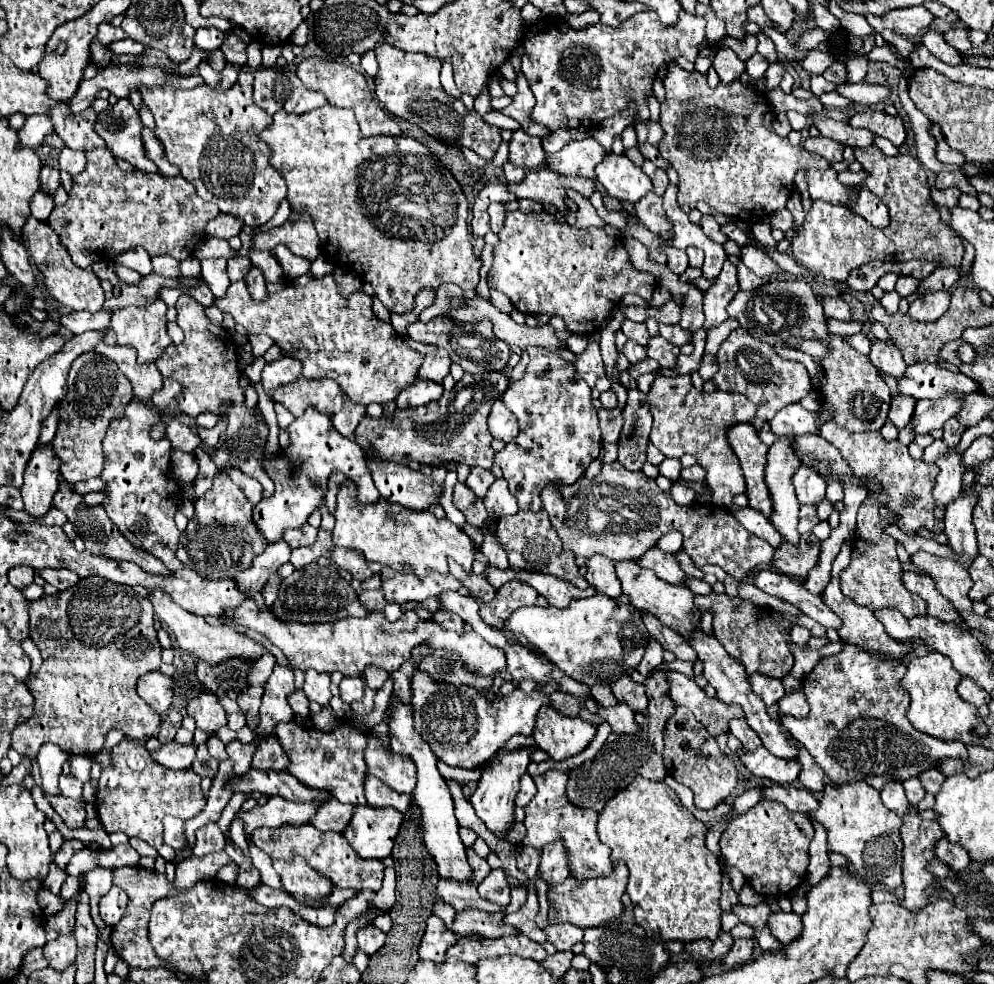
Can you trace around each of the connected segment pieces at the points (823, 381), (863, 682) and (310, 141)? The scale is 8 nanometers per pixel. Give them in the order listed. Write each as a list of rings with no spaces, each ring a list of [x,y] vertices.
[[[827,336],[819,338],[823,346],[829,348],[829,354],[823,358],[813,358],[819,366],[817,378],[817,390],[823,392],[823,410],[831,408],[833,422],[839,428],[845,428],[849,432],[869,432],[869,430],[881,430],[887,422],[889,402],[891,394],[887,384],[883,382],[883,376],[877,372],[877,368],[869,362],[867,356],[859,354],[843,336]]]
[[[843,644],[839,654],[823,656],[819,664],[809,672],[809,676],[803,678],[803,692],[811,706],[809,714],[805,718],[781,716],[781,722],[809,750],[813,760],[825,770],[831,782],[839,786],[863,780],[881,792],[889,780],[901,782],[907,778],[915,778],[923,770],[937,768],[943,758],[961,758],[963,762],[967,762],[967,750],[961,740],[937,740],[913,728],[907,718],[909,698],[899,686],[903,672],[903,664],[881,662],[879,658],[853,644]]]
[[[325,104],[321,108],[317,108],[315,112],[309,112],[305,116],[291,116],[285,112],[277,112],[277,116],[273,118],[273,124],[269,128],[265,128],[259,136],[269,148],[271,148],[271,158],[269,164],[285,178],[287,182],[287,200],[291,204],[293,212],[307,212],[313,222],[315,228],[319,232],[321,244],[325,246],[335,246],[337,254],[335,260],[339,266],[351,268],[353,272],[361,270],[361,280],[369,282],[377,294],[377,298],[395,314],[407,314],[413,310],[413,298],[419,294],[421,288],[431,286],[431,288],[439,288],[443,282],[453,282],[459,284],[463,290],[475,290],[475,286],[479,284],[479,270],[481,270],[481,260],[477,260],[473,256],[473,236],[467,228],[467,216],[469,216],[469,202],[463,194],[461,184],[453,178],[453,174],[437,160],[437,156],[433,156],[421,142],[409,138],[409,136],[371,136],[365,138],[359,132],[359,124],[355,120],[355,114],[351,110],[345,108],[335,108],[331,104]]]

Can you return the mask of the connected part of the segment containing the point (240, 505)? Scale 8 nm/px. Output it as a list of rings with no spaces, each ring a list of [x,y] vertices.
[[[225,474],[213,478],[213,486],[195,502],[195,516],[181,536],[177,558],[207,580],[225,580],[253,566],[253,558],[267,548],[267,540],[251,518],[251,504]]]

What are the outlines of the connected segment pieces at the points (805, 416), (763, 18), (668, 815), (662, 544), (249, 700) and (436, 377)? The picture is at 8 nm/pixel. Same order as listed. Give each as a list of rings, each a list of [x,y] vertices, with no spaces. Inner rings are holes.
[[[799,402],[785,406],[777,416],[769,422],[771,432],[777,436],[799,436],[799,434],[819,434],[819,424],[817,424],[817,414],[807,412]]]
[[[757,4],[757,6],[753,6],[753,8],[749,8],[749,12],[747,12],[747,18],[751,20],[751,22],[755,22],[755,24],[759,24],[761,28],[765,28],[765,26],[773,26],[771,24],[771,20],[769,20],[769,16],[763,12],[763,8],[761,8],[761,4]]]
[[[635,776],[633,782],[613,796],[599,814],[599,840],[611,848],[611,862],[623,860],[627,864],[627,894],[633,902],[635,922],[655,942],[691,942],[701,938],[715,940],[721,930],[721,868],[717,856],[705,846],[705,830],[705,824],[699,822],[687,808],[683,808],[679,796],[663,780],[647,780],[643,776]]]
[[[671,532],[671,534],[665,534],[659,542],[657,542],[657,548],[667,552],[667,554],[677,554],[681,550],[681,534],[679,532]]]
[[[251,686],[249,690],[241,692],[237,696],[237,704],[243,710],[245,718],[247,718],[247,726],[251,730],[255,730],[259,726],[259,704],[261,704],[261,696],[263,696],[263,686]]]
[[[403,338],[403,340],[405,340],[405,344],[407,344],[411,350],[415,350],[415,352],[419,352],[419,354],[425,356],[425,360],[423,360],[423,364],[421,364],[421,368],[419,368],[417,378],[433,380],[433,382],[439,382],[439,384],[441,384],[443,378],[449,374],[449,366],[451,366],[449,354],[447,354],[445,350],[441,350],[441,348],[425,346],[425,344],[413,342],[413,340],[409,340],[409,338]]]

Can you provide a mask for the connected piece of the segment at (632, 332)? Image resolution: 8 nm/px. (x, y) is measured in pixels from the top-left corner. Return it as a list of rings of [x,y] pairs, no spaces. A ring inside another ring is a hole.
[[[625,320],[625,324],[621,326],[621,332],[623,332],[629,340],[633,340],[633,342],[637,342],[637,344],[641,344],[641,346],[645,346],[647,340],[649,340],[649,332],[647,332],[647,328],[645,328],[643,322]]]

